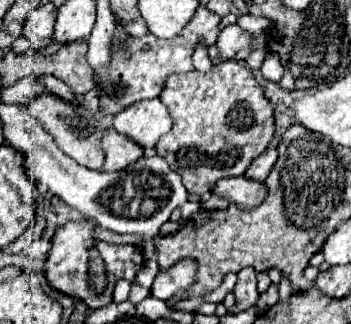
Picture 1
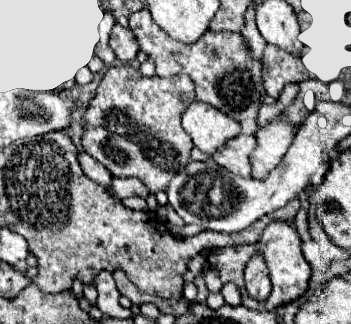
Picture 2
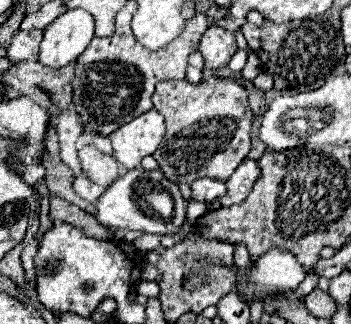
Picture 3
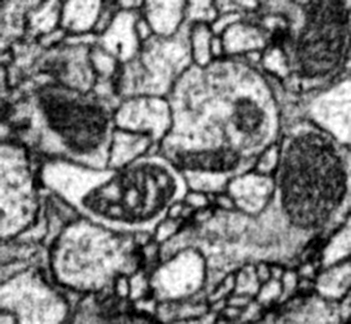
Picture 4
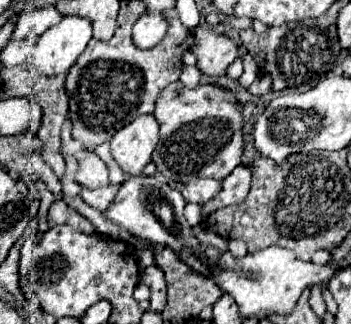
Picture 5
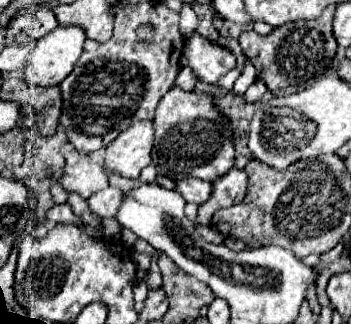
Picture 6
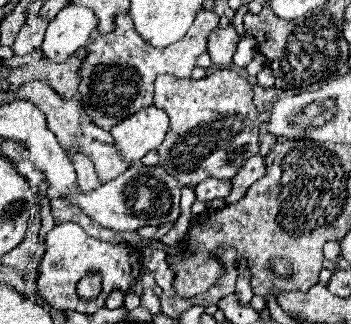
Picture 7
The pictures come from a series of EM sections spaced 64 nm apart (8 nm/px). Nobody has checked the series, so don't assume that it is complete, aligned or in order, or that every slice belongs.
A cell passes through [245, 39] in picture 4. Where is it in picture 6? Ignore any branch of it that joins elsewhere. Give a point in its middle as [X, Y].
[208, 62]

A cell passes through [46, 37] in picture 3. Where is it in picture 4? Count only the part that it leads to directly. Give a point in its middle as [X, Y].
[81, 13]

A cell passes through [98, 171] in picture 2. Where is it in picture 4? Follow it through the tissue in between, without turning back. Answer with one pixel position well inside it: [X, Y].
[268, 164]

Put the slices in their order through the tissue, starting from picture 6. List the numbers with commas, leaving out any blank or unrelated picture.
6, 5, 3, 7, 2, 1, 4

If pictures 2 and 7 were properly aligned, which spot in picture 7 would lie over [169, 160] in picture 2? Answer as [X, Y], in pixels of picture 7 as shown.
[181, 160]

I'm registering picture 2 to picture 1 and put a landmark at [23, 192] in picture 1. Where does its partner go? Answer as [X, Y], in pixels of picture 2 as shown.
[327, 192]

